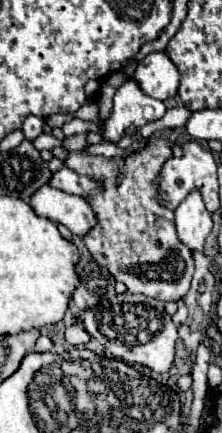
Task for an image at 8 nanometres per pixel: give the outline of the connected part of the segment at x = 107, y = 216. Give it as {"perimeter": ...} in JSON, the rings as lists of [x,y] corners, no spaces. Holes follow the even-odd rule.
{"perimeter":[[[87,133],[63,139],[67,151],[65,165],[79,175],[95,179],[99,191],[83,199],[93,207],[97,225],[83,237],[93,259],[103,265],[115,281],[127,285],[129,293],[141,293],[159,301],[179,301],[189,291],[195,261],[193,253],[179,241],[175,213],[157,201],[159,175],[163,165],[173,157],[173,143],[165,137],[135,141],[119,157],[95,157],[85,153],[89,147]],[[123,177],[119,185],[115,179]]]}

